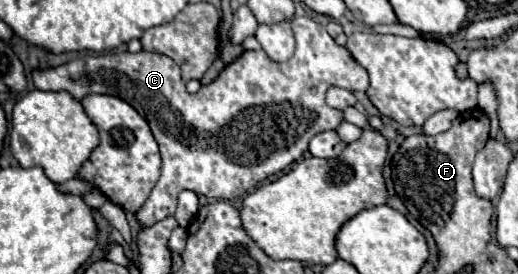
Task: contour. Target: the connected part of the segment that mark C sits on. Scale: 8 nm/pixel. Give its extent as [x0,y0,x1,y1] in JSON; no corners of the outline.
[33,17,369,227]

